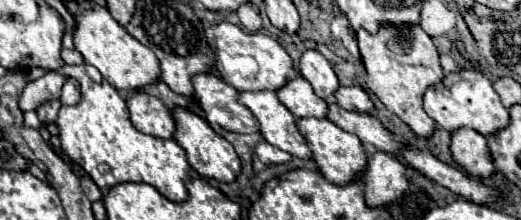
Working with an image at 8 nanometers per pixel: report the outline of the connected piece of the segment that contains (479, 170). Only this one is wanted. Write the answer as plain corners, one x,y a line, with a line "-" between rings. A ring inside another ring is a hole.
460,128
452,134
450,154
458,166
470,176
488,178
494,172
492,156
486,146
486,138
472,128

